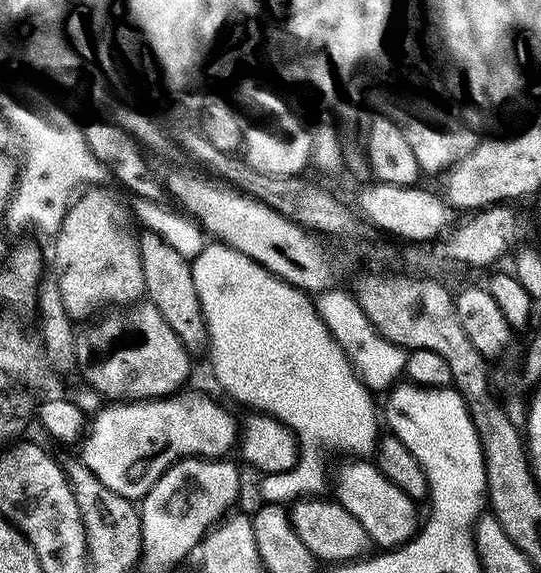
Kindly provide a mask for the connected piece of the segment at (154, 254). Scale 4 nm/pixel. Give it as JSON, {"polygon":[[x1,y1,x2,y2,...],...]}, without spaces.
{"polygon":[[147,232,139,240,139,247,144,272,144,286,148,303,154,305,158,312,173,327,173,332,180,338,189,353,197,354,208,345,207,324,193,285,190,263,183,259,171,246,162,241,158,235]]}

